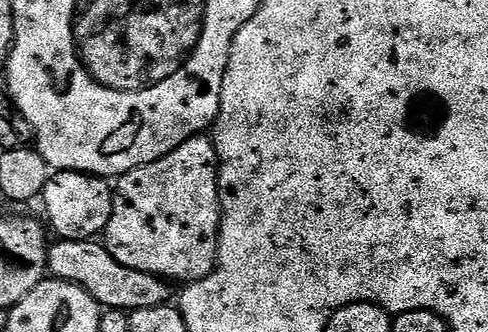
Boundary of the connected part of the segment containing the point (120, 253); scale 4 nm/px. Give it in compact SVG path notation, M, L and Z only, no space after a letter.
M202 134L200 136L193 136L187 142L183 142L183 146L171 150L171 154L167 154L150 164L144 164L141 168L131 170L127 175L120 177L112 189L113 209L111 210L110 221L107 222L103 233L105 249L113 255L115 262L119 262L131 270L143 270L152 276L160 276L169 282L174 282L173 280L192 282L202 280L212 274L214 268L217 267L217 251L219 250L219 234L221 233L221 203L219 202L219 190L217 189L218 167L217 147L213 145L212 139L208 135Z

